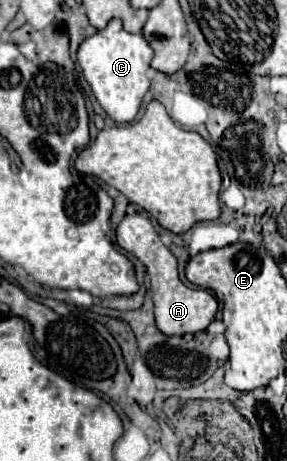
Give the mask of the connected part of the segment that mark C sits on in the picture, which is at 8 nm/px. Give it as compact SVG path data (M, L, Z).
M111 19L109 25L95 35L87 37L77 51L77 61L89 83L95 99L105 109L105 113L117 123L129 123L135 119L141 101L149 89L149 63L153 59L153 49L141 33L127 33L121 19Z

